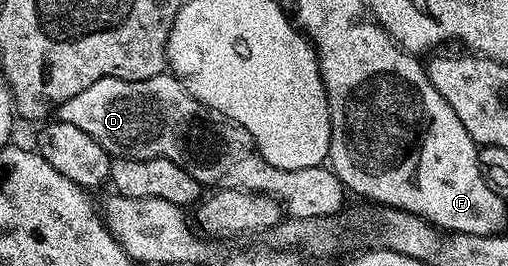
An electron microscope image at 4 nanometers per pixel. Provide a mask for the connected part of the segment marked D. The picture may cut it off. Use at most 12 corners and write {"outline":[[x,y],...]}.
{"outline":[[167,71],[101,77],[58,106],[111,158],[168,159],[211,190],[334,217],[325,164],[272,167]]}

